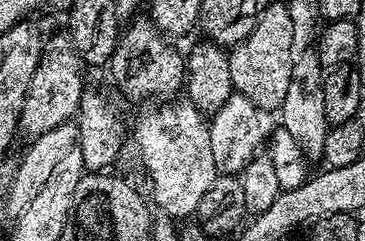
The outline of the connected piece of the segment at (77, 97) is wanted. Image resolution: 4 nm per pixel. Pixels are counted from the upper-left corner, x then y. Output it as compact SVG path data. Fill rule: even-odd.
M63 34L52 35L49 39L47 36L43 40L38 69L34 69L34 77L30 77L30 89L26 89L26 101L22 105L19 126L19 130L23 134L25 131L28 137L50 133L50 129L75 120L80 110L86 86L85 68L79 53L74 49L71 34Z

